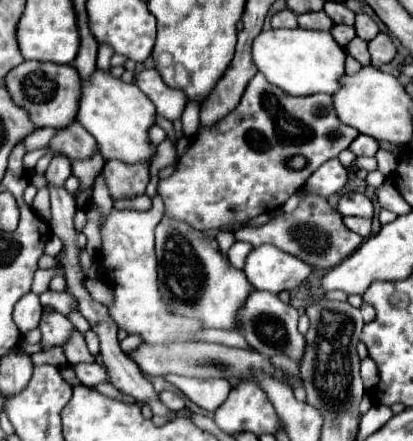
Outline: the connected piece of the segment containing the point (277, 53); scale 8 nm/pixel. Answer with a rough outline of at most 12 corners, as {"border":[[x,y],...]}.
{"border":[[268,28],[252,42],[266,80],[332,94],[346,52],[330,32]]}

